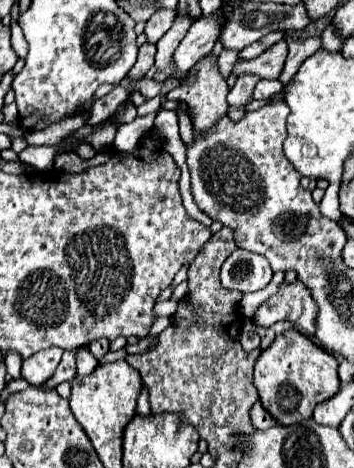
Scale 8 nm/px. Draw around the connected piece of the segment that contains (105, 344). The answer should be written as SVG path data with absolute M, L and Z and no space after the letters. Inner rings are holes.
M100 338L94 341L91 341L88 344L91 353L95 356L97 360L100 360L109 352L110 341L107 338Z

